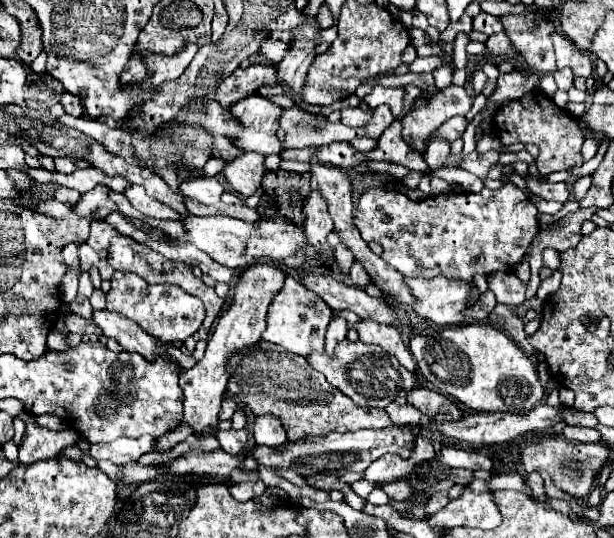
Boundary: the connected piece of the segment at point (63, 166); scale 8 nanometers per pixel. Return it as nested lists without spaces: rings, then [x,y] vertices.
[[[55,157],[55,171],[59,173],[73,173],[77,167],[87,167],[85,161],[79,161],[77,159],[69,159],[69,157]]]

